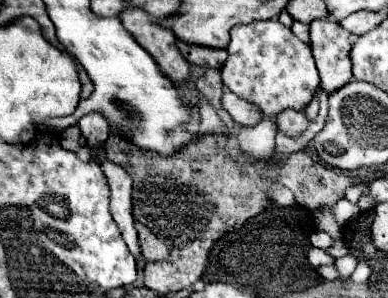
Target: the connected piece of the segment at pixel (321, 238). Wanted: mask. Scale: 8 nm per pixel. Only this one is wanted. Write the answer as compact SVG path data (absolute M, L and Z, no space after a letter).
M315 230L311 234L311 245L313 247L319 247L319 249L329 249L333 243L335 243L337 239L333 239L329 233L325 233L325 231Z

